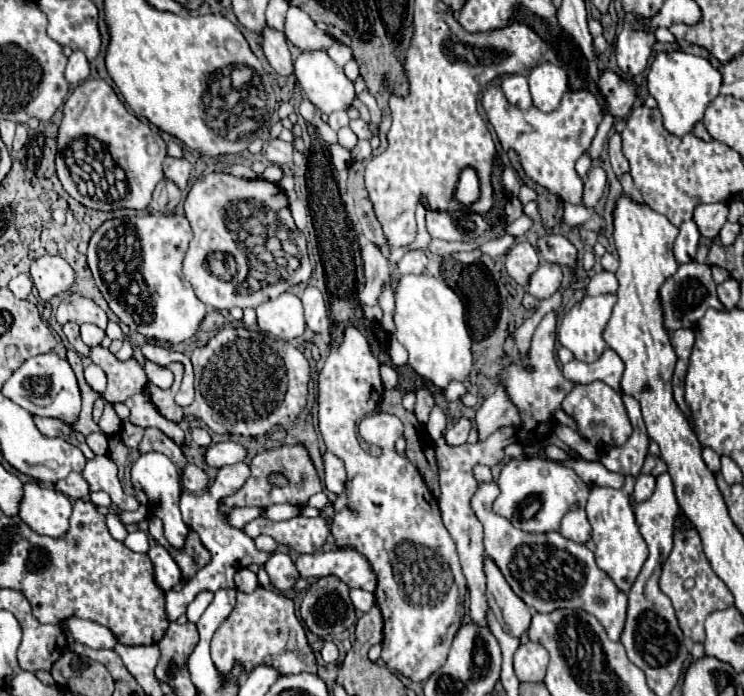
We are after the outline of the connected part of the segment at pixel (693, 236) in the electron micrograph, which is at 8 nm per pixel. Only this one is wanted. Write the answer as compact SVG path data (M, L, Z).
M695 221L681 223L679 237L675 239L675 245L673 245L673 255L679 263L689 263L689 261L695 259L699 237L701 235L699 235L699 229L697 229Z

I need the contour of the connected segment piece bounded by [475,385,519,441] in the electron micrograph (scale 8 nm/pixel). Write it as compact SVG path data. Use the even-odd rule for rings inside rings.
M497 385L495 393L489 395L483 405L477 409L477 431L479 431L479 441L485 441L493 431L505 425L519 425L519 413L509 401L505 389Z

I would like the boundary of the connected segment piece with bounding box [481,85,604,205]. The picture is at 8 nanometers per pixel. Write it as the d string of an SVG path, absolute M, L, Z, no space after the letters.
M489 85L483 91L483 109L487 113L489 123L493 125L499 143L505 151L515 149L525 173L545 189L555 195L561 195L563 201L573 205L581 203L583 195L583 181L575 173L575 161L585 153L591 145L599 123L603 121L604 111L598 98L588 90L567 91L561 99L561 105L551 111L543 113L537 107L529 111L521 111L511 105L499 85Z

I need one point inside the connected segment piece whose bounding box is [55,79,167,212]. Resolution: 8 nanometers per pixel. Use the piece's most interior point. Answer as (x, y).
(93, 109)

